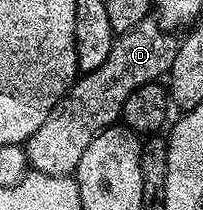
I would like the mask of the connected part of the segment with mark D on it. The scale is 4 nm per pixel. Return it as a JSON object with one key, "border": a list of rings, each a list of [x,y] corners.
{"border":[[[152,16],[143,18],[136,29],[123,31],[113,41],[106,64],[81,73],[50,116],[46,116],[42,128],[28,138],[24,152],[29,167],[35,173],[46,176],[66,178],[75,175],[82,152],[90,148],[90,140],[94,140],[94,136],[101,134],[106,127],[117,125],[130,92],[167,75],[174,64],[177,45],[177,35],[165,30]]]}

